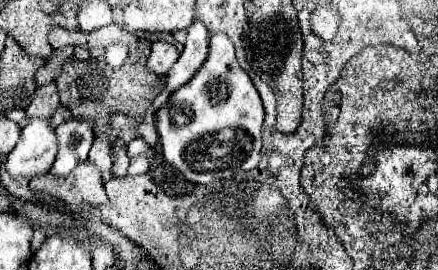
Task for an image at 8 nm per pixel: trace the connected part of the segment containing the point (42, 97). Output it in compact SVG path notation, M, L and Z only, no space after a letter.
M50 82L50 84L36 88L34 100L26 108L26 116L28 118L32 118L32 116L52 116L58 106L60 106L58 90L56 90L56 84Z

